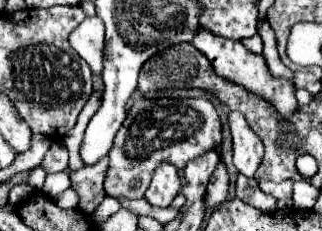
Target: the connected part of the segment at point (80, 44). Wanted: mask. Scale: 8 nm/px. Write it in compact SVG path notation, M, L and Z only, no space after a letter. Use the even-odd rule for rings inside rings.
M98 16L84 18L70 34L70 46L78 52L82 60L88 62L94 74L102 72L104 60L104 26Z

